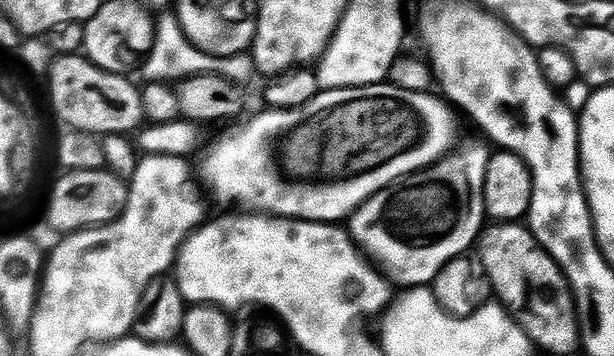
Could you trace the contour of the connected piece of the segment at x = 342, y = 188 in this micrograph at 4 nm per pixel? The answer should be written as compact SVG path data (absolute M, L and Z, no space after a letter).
M391 82L321 91L300 107L265 111L245 128L226 137L205 158L204 176L218 199L237 204L240 207L237 209L251 209L273 218L314 220L330 225L347 221L371 196L413 172L431 168L457 147L457 113L439 95L402 90Z

